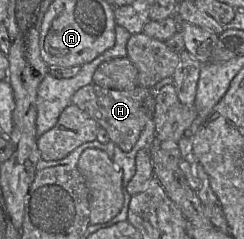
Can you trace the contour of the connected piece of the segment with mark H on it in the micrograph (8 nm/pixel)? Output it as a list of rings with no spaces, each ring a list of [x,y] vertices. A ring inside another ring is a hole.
[[[90,84],[80,88],[71,103],[95,120],[108,133],[110,141],[124,152],[133,149],[148,121],[153,119],[155,109],[154,89],[140,86],[119,91]]]

